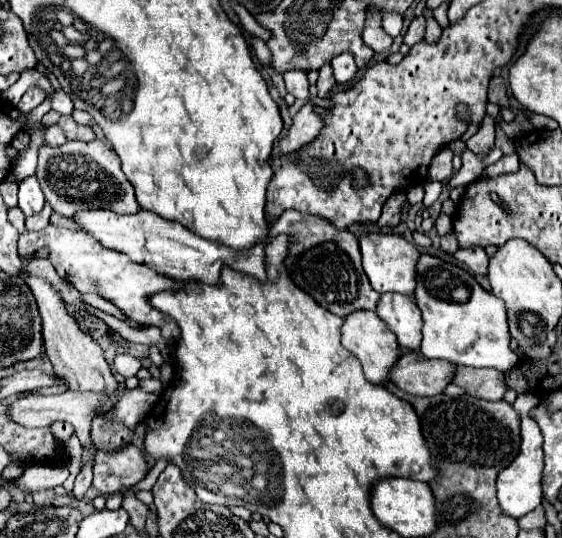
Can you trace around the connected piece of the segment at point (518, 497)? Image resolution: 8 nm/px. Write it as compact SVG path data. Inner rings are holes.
M532 393L517 396L513 407L521 417L521 451L509 467L505 467L497 477L497 501L507 517L521 519L529 511L541 505L541 471L543 471L543 449L541 449L541 429L529 417L529 411L540 403L539 397Z

